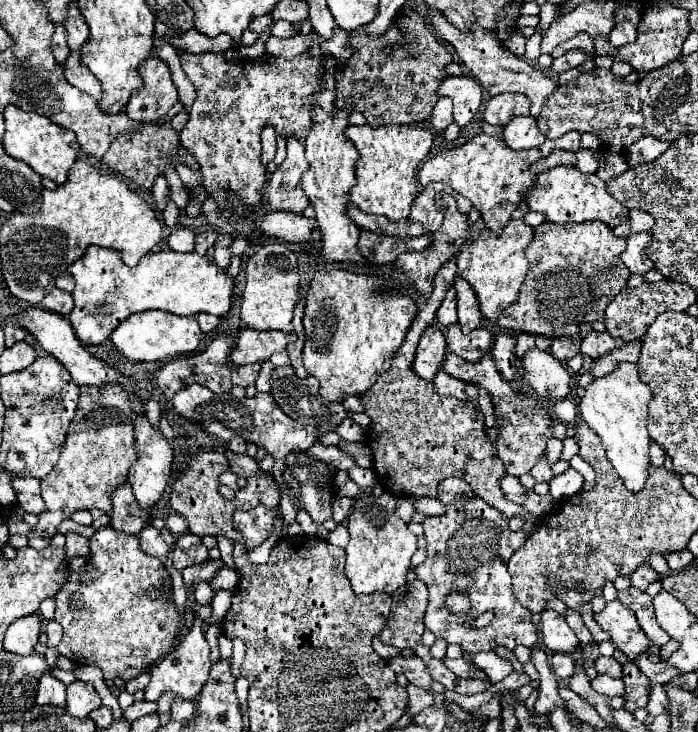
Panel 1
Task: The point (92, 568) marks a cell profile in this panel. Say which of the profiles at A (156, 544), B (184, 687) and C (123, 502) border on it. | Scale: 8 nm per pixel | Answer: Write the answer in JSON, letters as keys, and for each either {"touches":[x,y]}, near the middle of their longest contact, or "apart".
{"A":{"touches":[147,552]},"B":{"touches":[168,651]},"C":{"touches":[123,532]}}

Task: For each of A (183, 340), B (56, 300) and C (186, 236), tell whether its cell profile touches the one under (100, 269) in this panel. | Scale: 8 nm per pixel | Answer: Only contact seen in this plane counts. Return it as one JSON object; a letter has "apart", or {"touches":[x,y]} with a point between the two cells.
{"A":{"touches":[149,310]},"B":{"touches":[73,304]},"C":{"touches":[179,251]}}

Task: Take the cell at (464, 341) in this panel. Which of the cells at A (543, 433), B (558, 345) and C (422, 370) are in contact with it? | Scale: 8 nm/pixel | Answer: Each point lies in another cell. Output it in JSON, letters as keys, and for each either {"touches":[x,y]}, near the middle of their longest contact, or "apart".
{"A":{"touches":[468,360]},"B":"apart","C":{"touches":[446,343]}}

